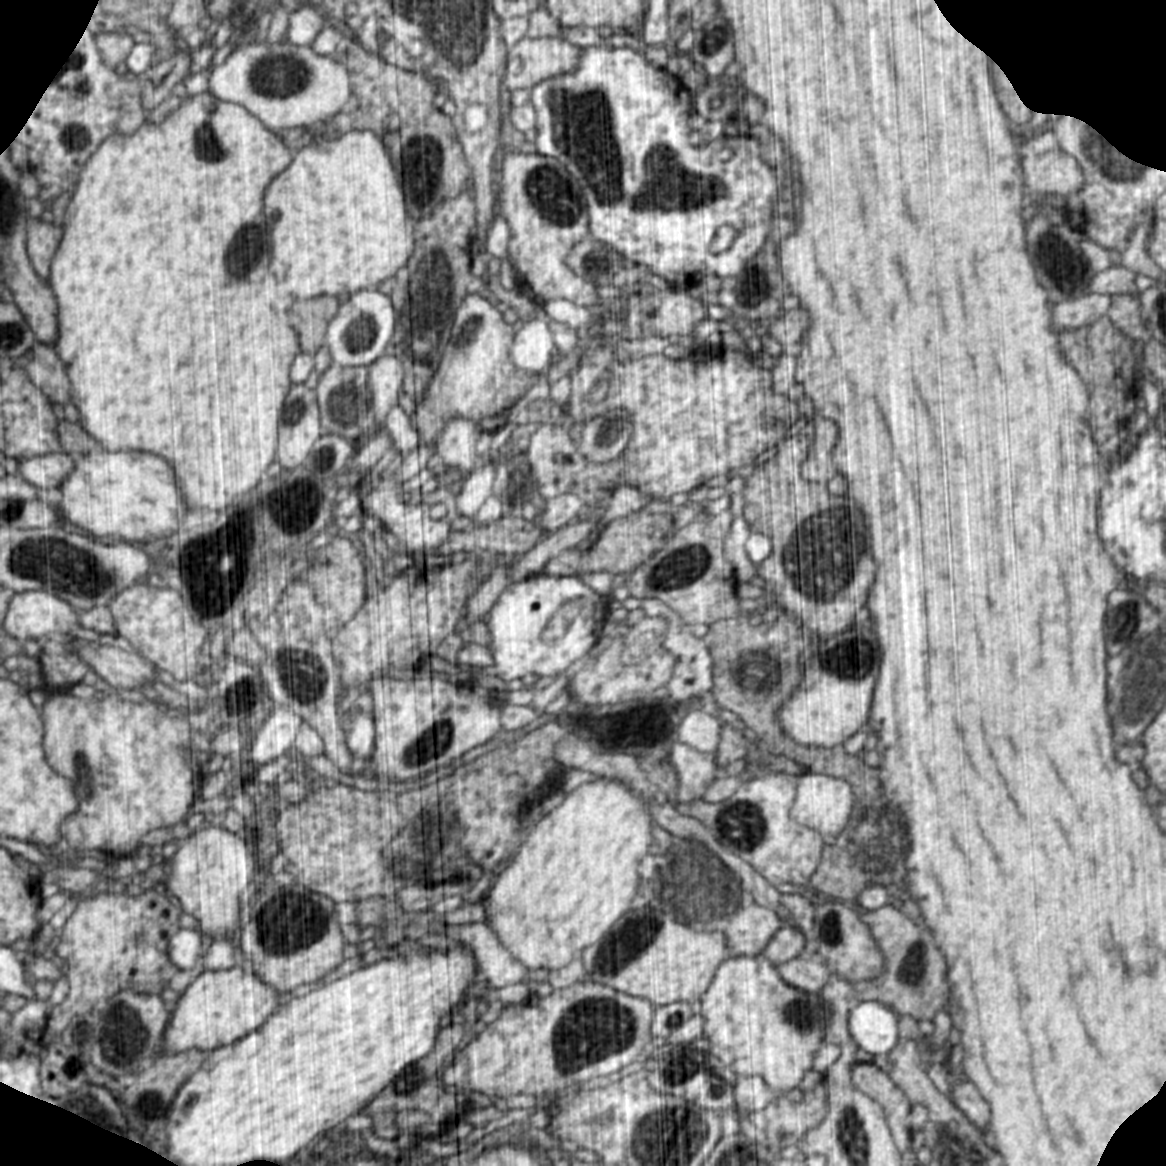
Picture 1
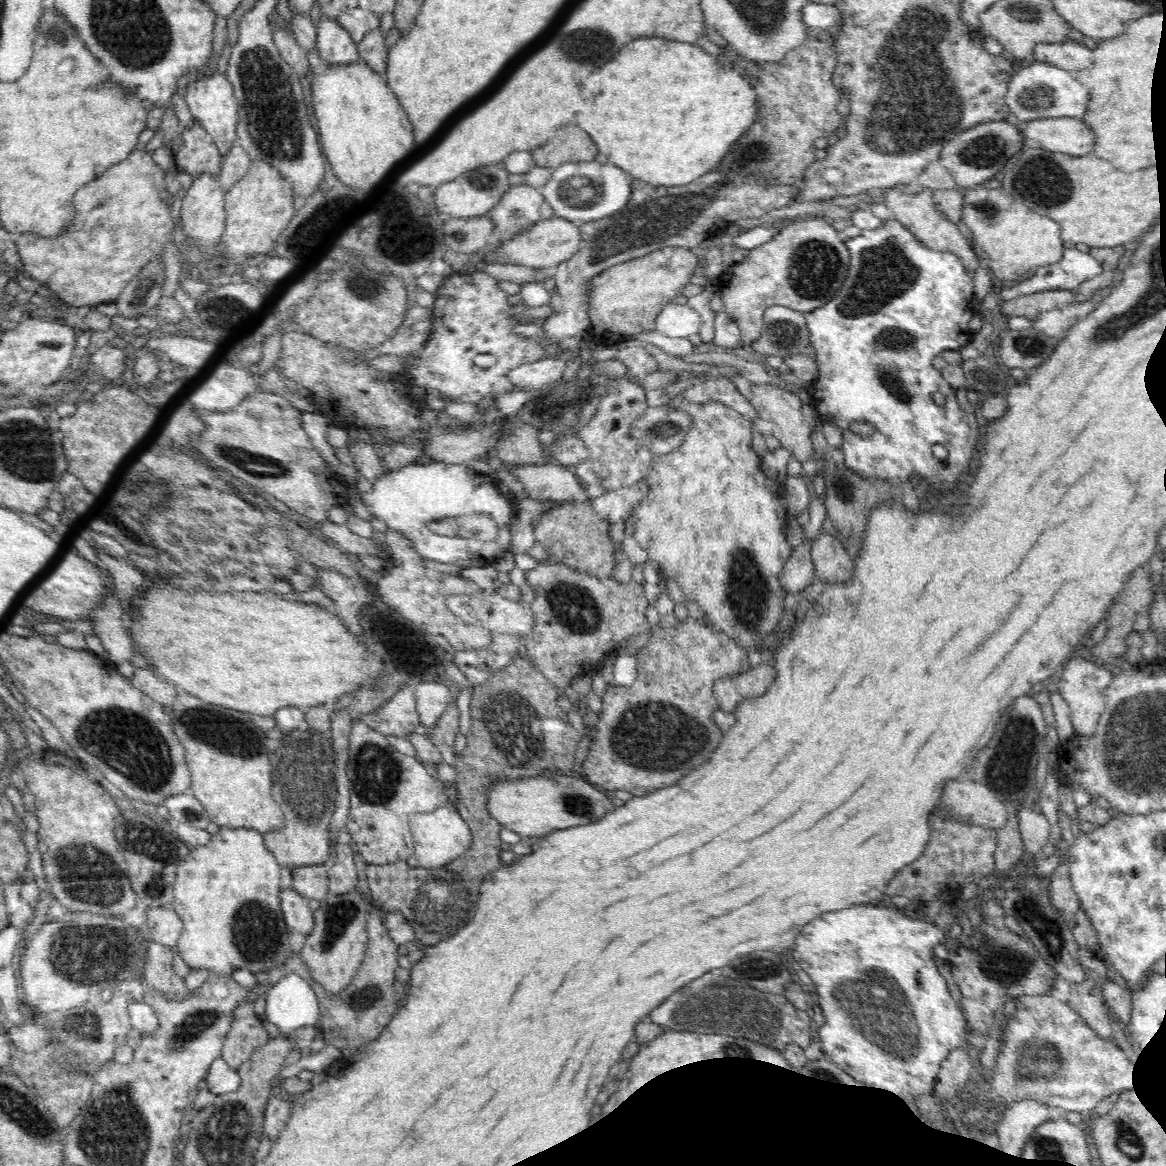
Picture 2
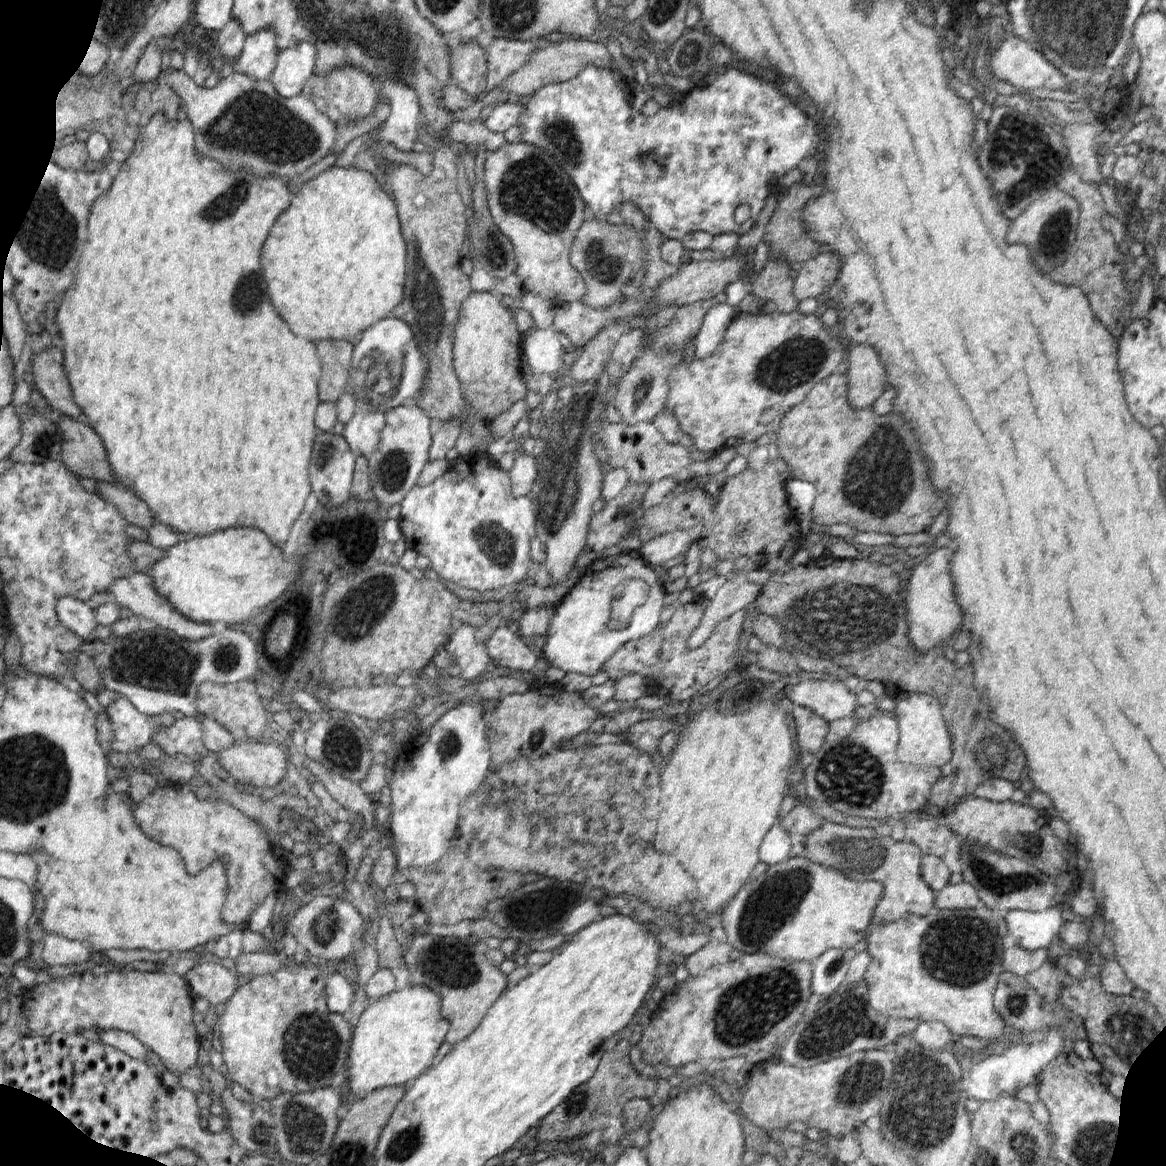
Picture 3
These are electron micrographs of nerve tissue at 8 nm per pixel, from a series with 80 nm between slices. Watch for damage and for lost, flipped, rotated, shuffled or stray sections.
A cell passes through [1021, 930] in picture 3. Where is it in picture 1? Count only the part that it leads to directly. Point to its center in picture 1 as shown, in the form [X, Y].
[874, 1026]

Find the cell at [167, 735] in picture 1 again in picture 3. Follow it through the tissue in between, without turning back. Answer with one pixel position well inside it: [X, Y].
[200, 829]

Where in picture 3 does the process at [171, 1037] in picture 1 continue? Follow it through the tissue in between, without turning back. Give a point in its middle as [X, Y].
[395, 1039]

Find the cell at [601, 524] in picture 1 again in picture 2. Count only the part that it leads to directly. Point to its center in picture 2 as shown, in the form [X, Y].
[615, 507]

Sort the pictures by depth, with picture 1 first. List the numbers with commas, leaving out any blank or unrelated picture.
1, 2, 3

